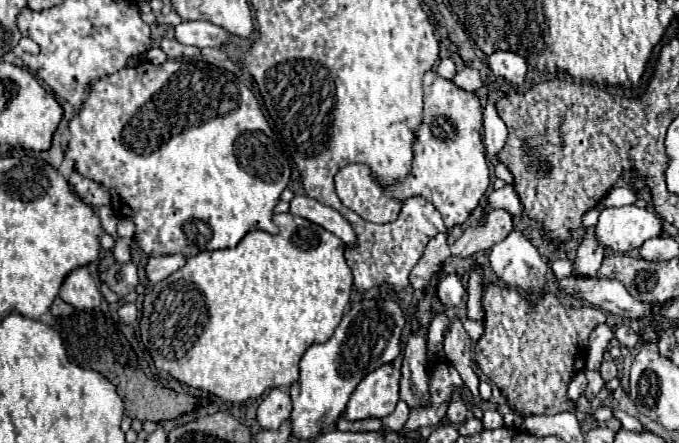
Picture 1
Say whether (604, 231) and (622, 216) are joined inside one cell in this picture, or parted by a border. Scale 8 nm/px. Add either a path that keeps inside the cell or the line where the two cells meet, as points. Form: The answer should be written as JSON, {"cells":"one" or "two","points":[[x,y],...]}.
{"cells":"one","points":[[611,238]]}

